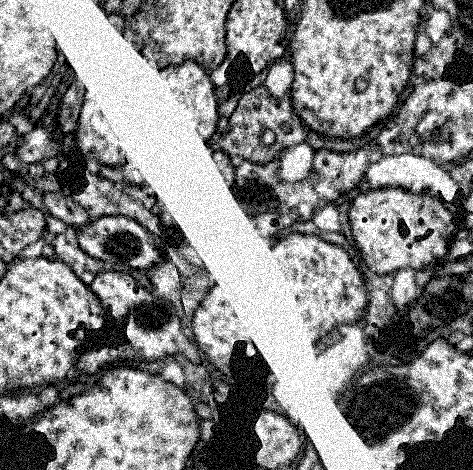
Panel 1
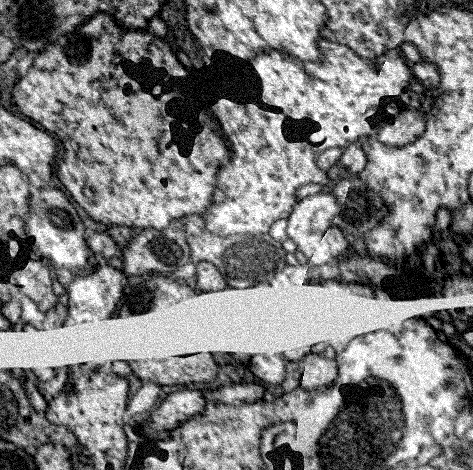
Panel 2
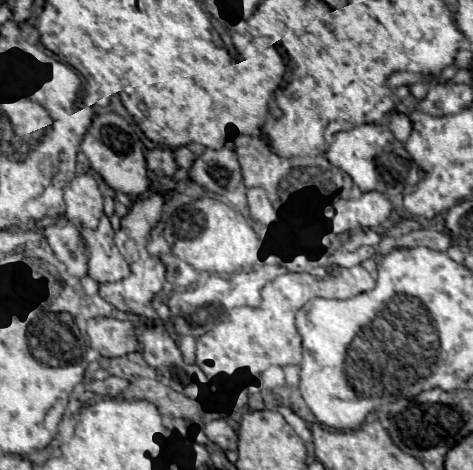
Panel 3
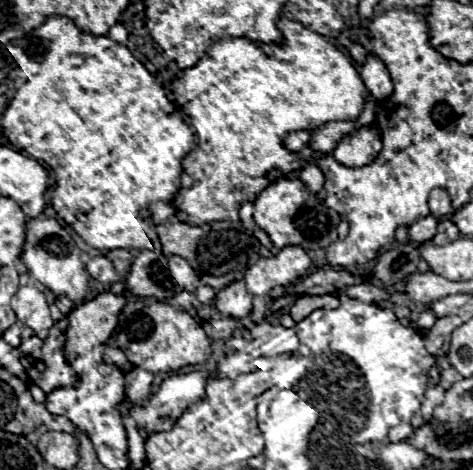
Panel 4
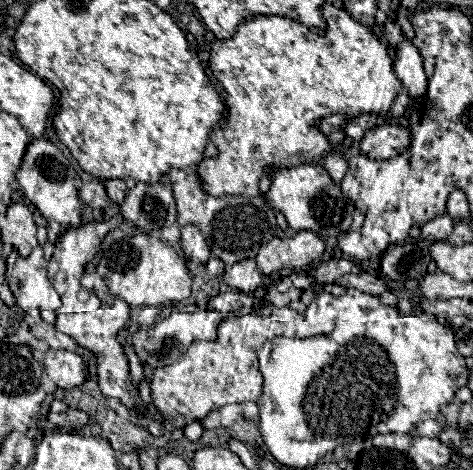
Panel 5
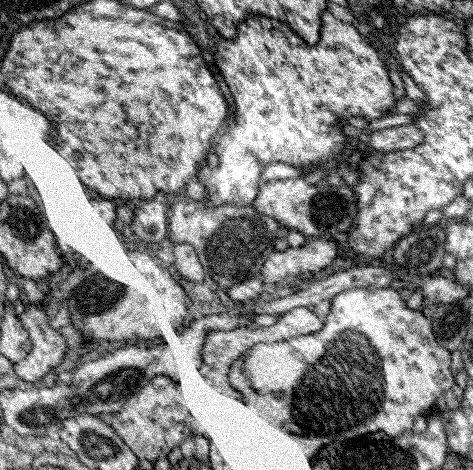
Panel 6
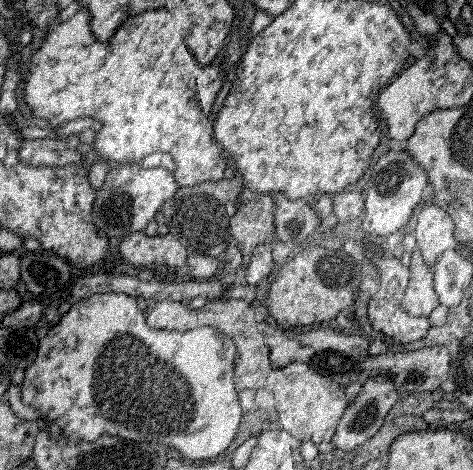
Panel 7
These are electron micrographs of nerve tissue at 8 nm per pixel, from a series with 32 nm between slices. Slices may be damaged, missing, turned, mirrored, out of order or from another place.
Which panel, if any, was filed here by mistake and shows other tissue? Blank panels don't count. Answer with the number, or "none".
1

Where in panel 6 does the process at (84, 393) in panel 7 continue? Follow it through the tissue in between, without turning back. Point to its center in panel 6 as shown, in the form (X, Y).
(372, 366)

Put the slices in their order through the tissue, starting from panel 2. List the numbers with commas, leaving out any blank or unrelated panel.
2, 4, 5, 3, 7, 6

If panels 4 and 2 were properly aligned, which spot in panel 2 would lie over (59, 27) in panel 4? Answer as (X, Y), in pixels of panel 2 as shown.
(101, 26)

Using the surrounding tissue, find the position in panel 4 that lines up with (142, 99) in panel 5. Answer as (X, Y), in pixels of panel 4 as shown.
(112, 137)

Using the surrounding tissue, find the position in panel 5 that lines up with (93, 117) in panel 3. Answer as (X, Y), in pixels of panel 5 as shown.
(30, 148)

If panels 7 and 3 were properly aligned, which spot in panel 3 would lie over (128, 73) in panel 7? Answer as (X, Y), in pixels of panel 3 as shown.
(356, 35)

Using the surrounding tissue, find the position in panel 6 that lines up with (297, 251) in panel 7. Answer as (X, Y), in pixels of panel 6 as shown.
(150, 255)

